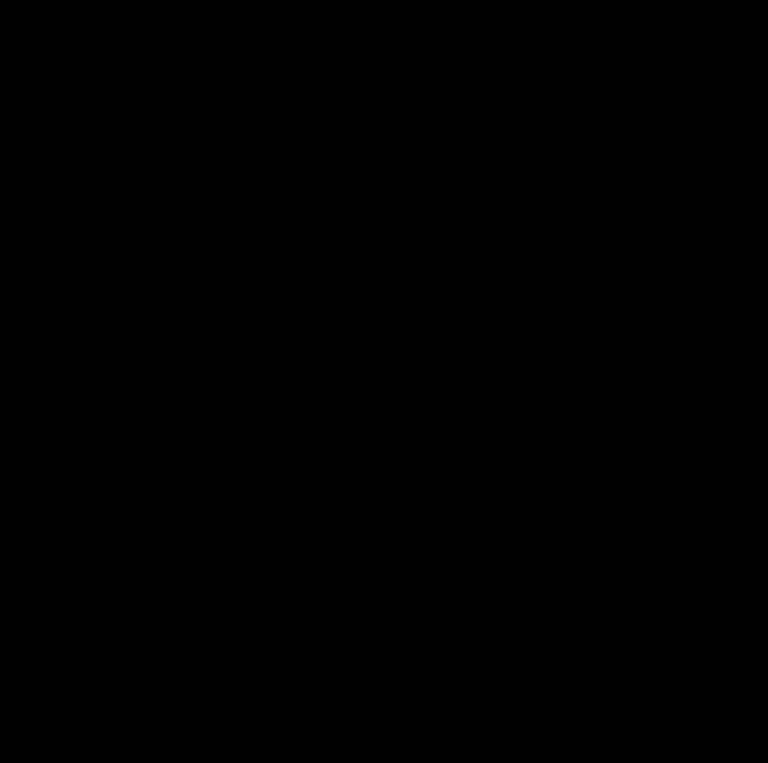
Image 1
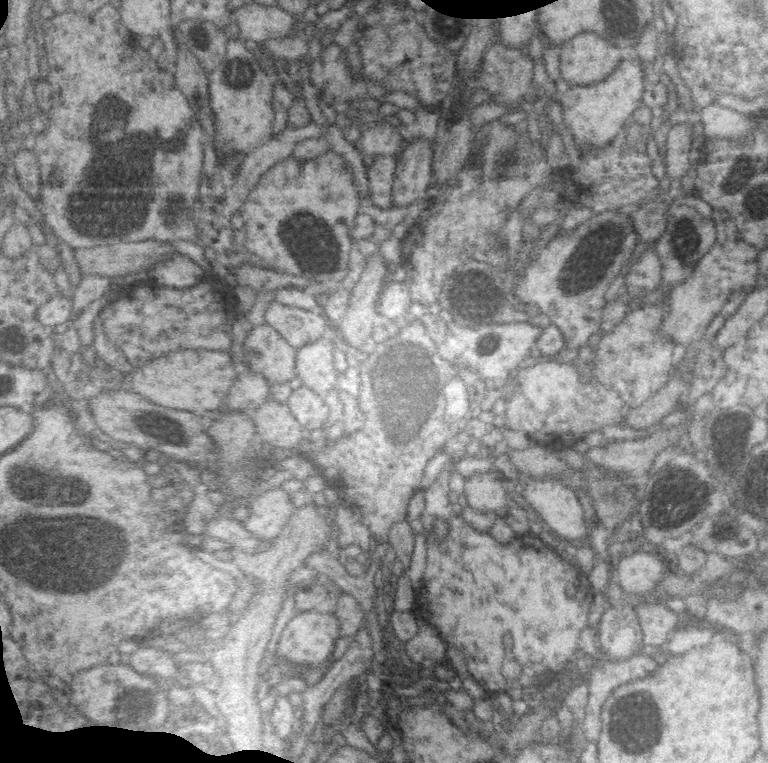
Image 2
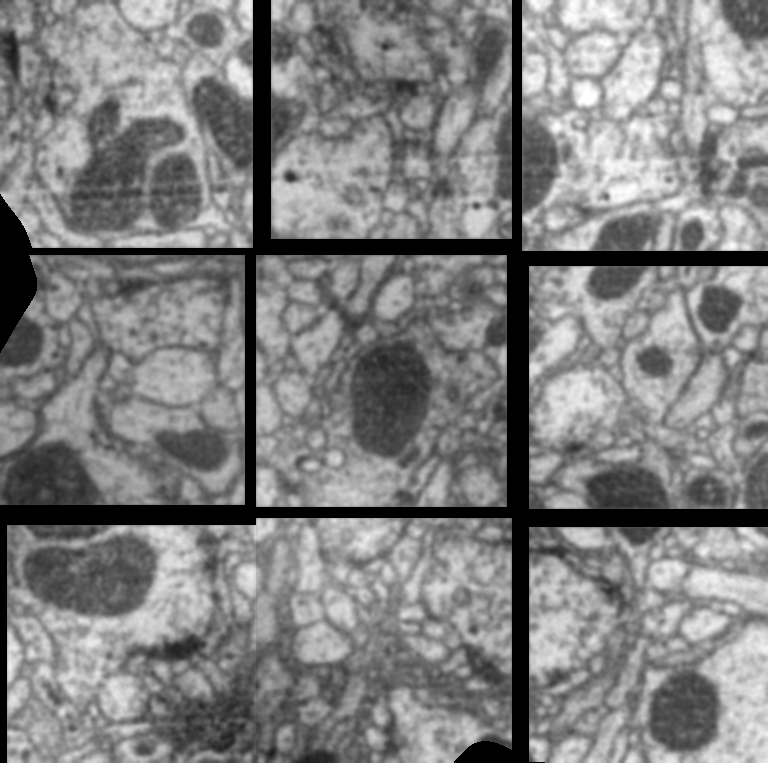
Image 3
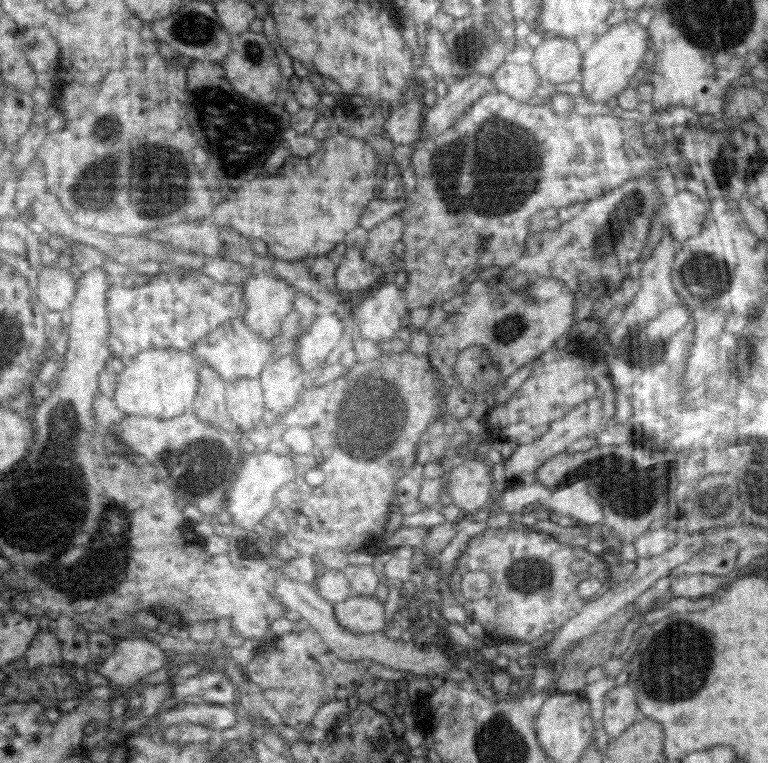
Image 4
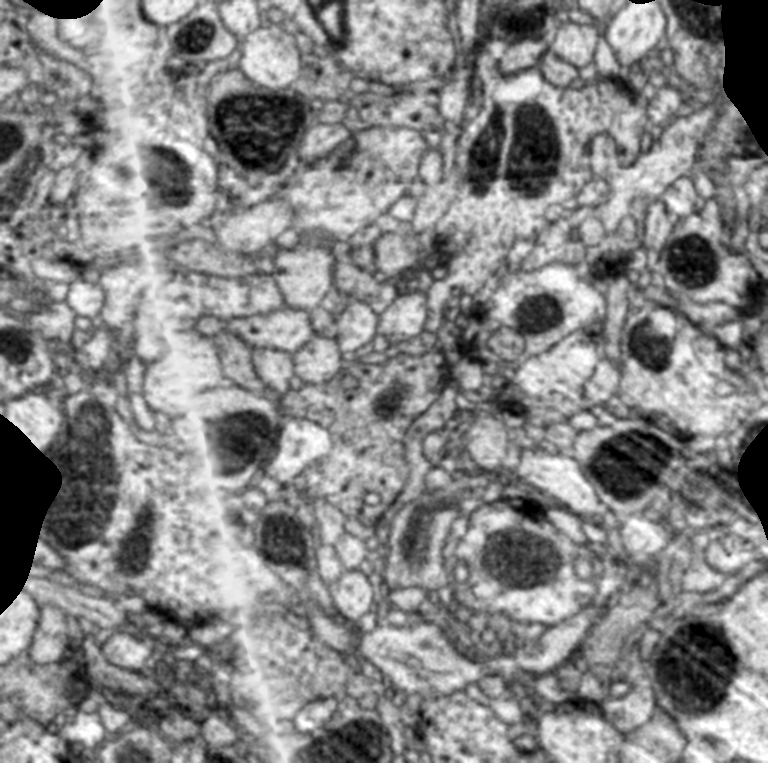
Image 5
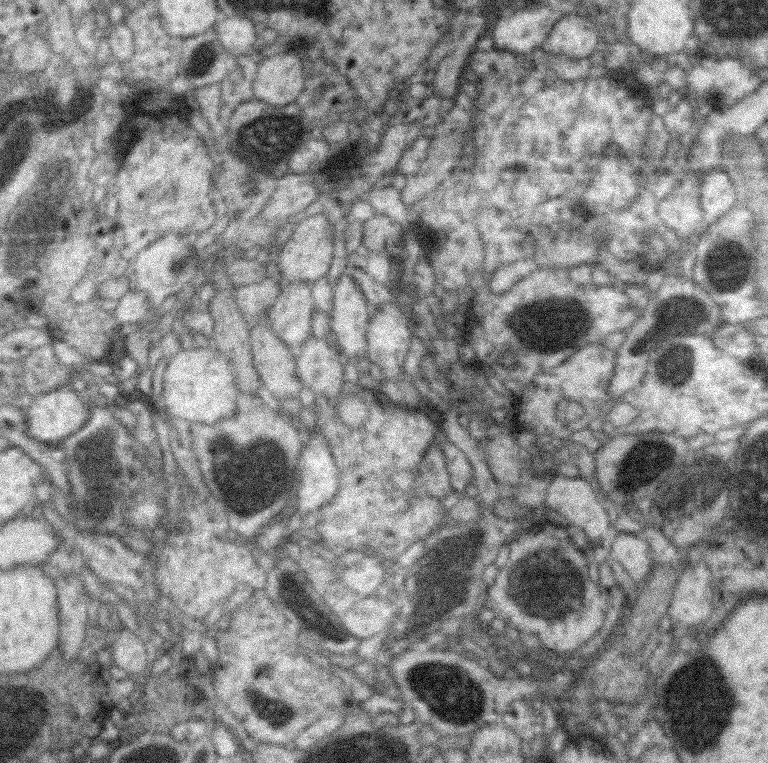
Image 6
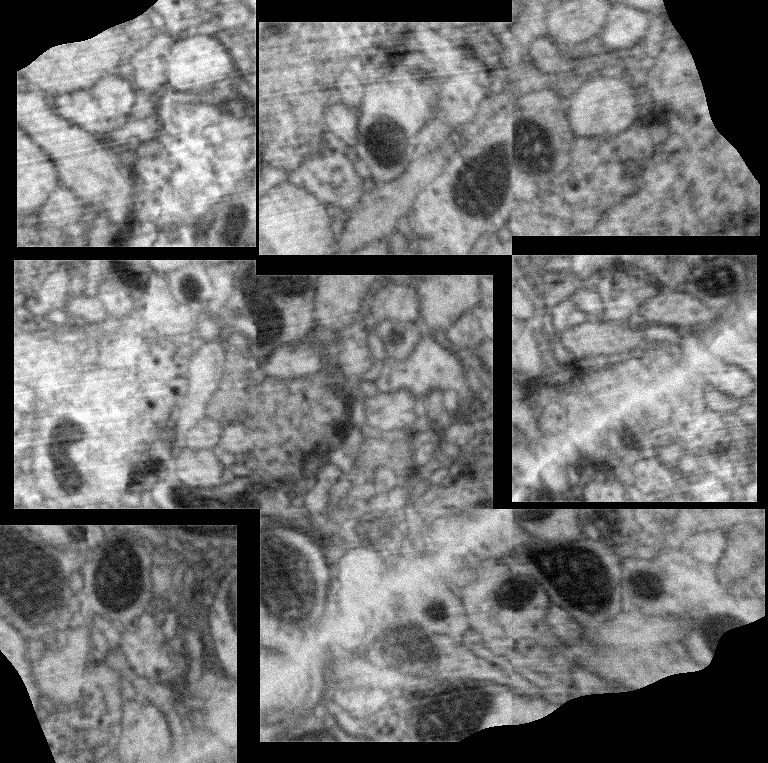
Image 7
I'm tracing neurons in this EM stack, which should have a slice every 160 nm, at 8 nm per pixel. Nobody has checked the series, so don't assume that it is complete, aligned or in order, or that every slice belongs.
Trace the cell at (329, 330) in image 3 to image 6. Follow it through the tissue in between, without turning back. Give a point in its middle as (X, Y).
(351, 313)

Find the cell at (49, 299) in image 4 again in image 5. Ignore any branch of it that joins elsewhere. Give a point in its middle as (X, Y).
(87, 296)

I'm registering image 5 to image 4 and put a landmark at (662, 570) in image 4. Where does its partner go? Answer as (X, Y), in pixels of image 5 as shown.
(663, 569)

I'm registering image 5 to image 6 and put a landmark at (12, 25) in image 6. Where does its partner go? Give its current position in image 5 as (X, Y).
(6, 35)

